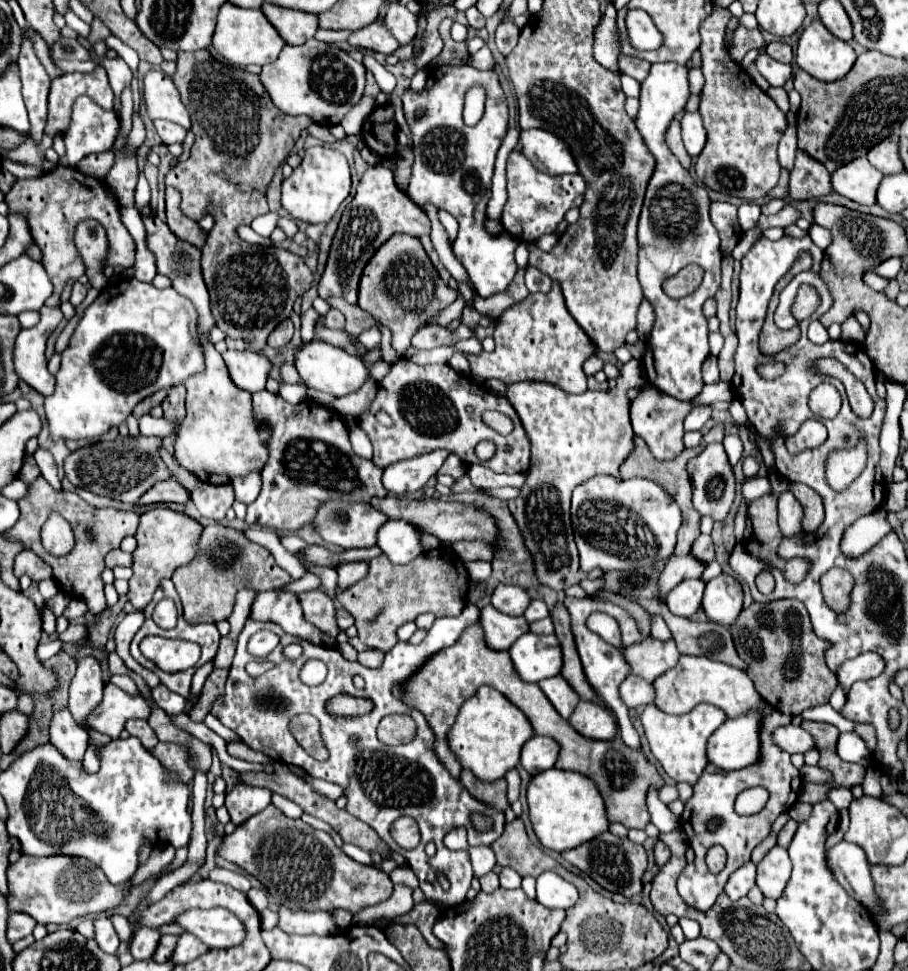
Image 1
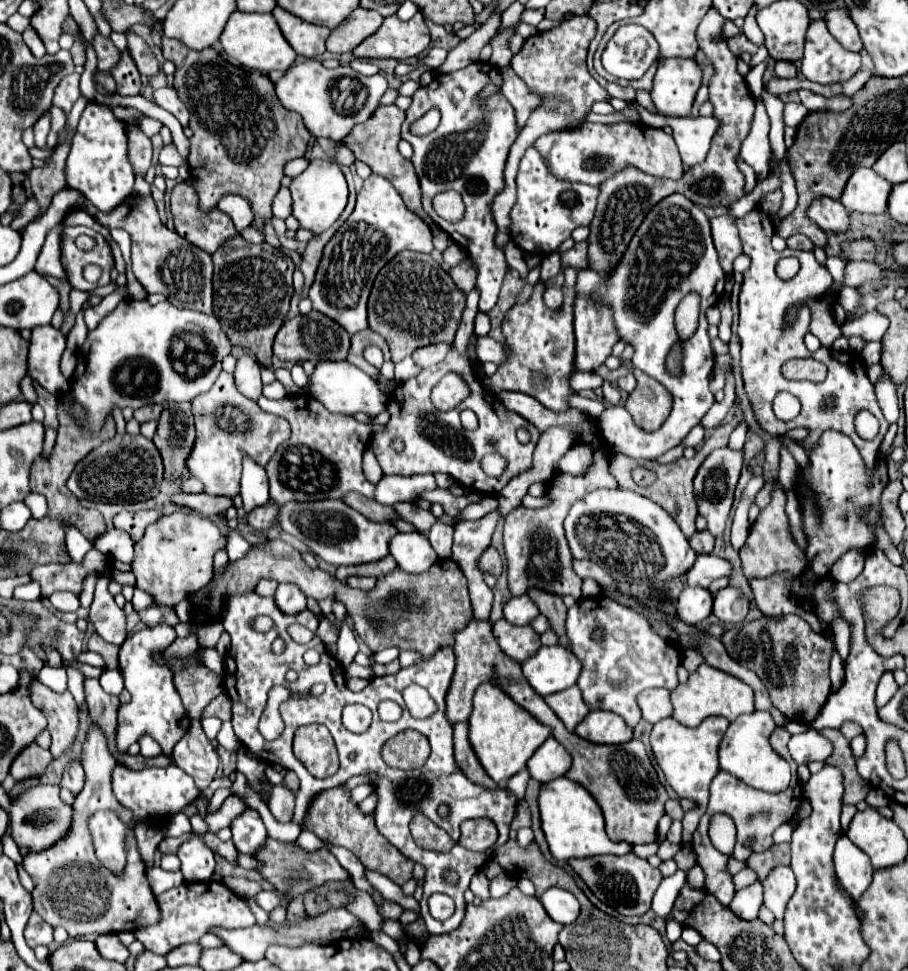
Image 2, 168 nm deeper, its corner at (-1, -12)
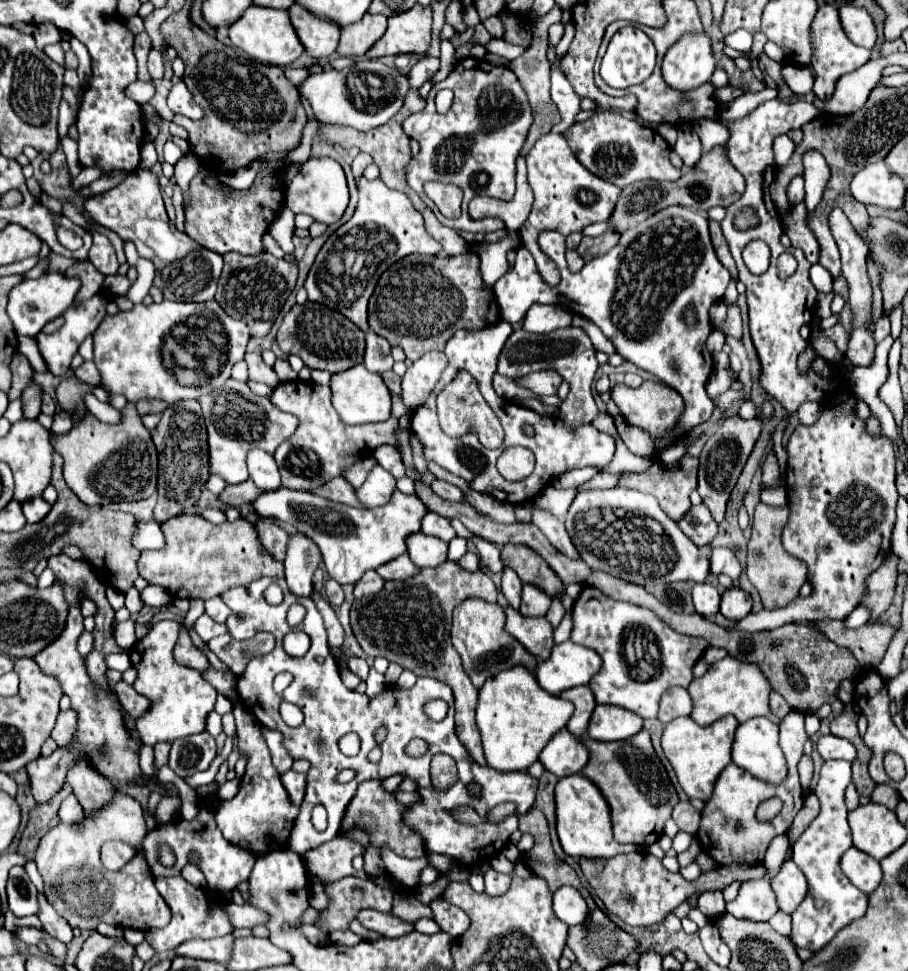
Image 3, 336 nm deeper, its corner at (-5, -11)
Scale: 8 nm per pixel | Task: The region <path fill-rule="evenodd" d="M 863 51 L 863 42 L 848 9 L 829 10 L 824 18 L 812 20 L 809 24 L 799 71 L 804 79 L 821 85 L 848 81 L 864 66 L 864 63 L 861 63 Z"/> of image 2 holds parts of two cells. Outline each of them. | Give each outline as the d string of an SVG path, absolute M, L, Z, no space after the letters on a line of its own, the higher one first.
M836 8L827 11L824 20L827 30L841 43L841 46L851 52L863 53L863 42L860 39L855 22L848 14L847 8Z
M824 18L812 20L809 24L804 43L804 54L800 59L800 72L803 78L821 85L831 85L848 81L864 66L861 63L863 53L851 52L841 46L841 43L829 33Z

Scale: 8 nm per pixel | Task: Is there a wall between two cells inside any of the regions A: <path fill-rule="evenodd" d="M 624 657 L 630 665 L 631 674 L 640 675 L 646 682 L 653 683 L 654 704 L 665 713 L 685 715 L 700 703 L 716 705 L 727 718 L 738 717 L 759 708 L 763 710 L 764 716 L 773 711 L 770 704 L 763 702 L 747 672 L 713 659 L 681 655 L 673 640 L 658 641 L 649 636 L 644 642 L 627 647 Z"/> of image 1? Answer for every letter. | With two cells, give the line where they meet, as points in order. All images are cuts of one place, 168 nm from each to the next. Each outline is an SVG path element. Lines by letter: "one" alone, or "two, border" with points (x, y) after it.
A: two, border (681, 655), (670, 670), (660, 674), (653, 682)

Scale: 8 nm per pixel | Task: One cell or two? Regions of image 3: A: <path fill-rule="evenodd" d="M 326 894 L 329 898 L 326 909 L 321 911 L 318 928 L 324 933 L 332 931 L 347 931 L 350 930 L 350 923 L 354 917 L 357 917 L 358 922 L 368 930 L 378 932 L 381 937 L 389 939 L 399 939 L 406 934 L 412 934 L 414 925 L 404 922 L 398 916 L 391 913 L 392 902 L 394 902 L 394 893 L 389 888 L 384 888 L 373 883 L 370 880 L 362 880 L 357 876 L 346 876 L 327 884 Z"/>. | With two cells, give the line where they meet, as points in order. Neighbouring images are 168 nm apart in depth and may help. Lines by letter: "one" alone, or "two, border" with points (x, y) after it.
A: two, border (390, 911), (381, 911), (369, 907), (362, 909), (356, 916)

